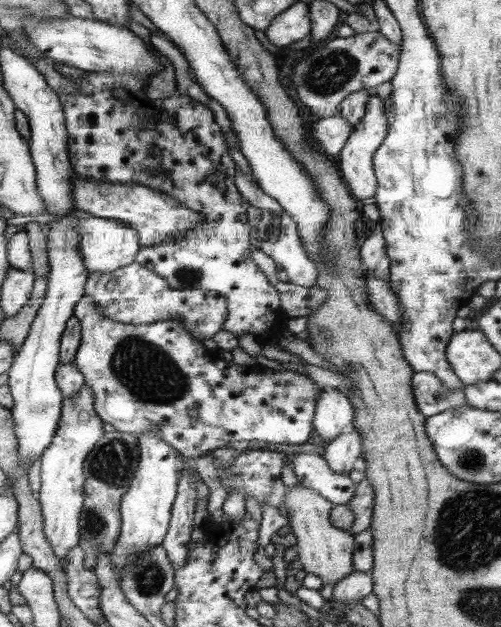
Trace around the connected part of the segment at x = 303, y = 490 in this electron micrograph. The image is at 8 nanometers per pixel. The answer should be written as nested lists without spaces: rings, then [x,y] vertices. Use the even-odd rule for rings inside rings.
[[[299,482],[293,487],[286,487],[284,500],[279,507],[285,507],[286,511],[282,513],[289,517],[289,527],[286,530],[291,531],[297,539],[297,559],[303,564],[304,571],[318,575],[323,585],[338,582],[355,570],[352,558],[355,536],[332,524],[330,513],[334,506],[318,491]]]

